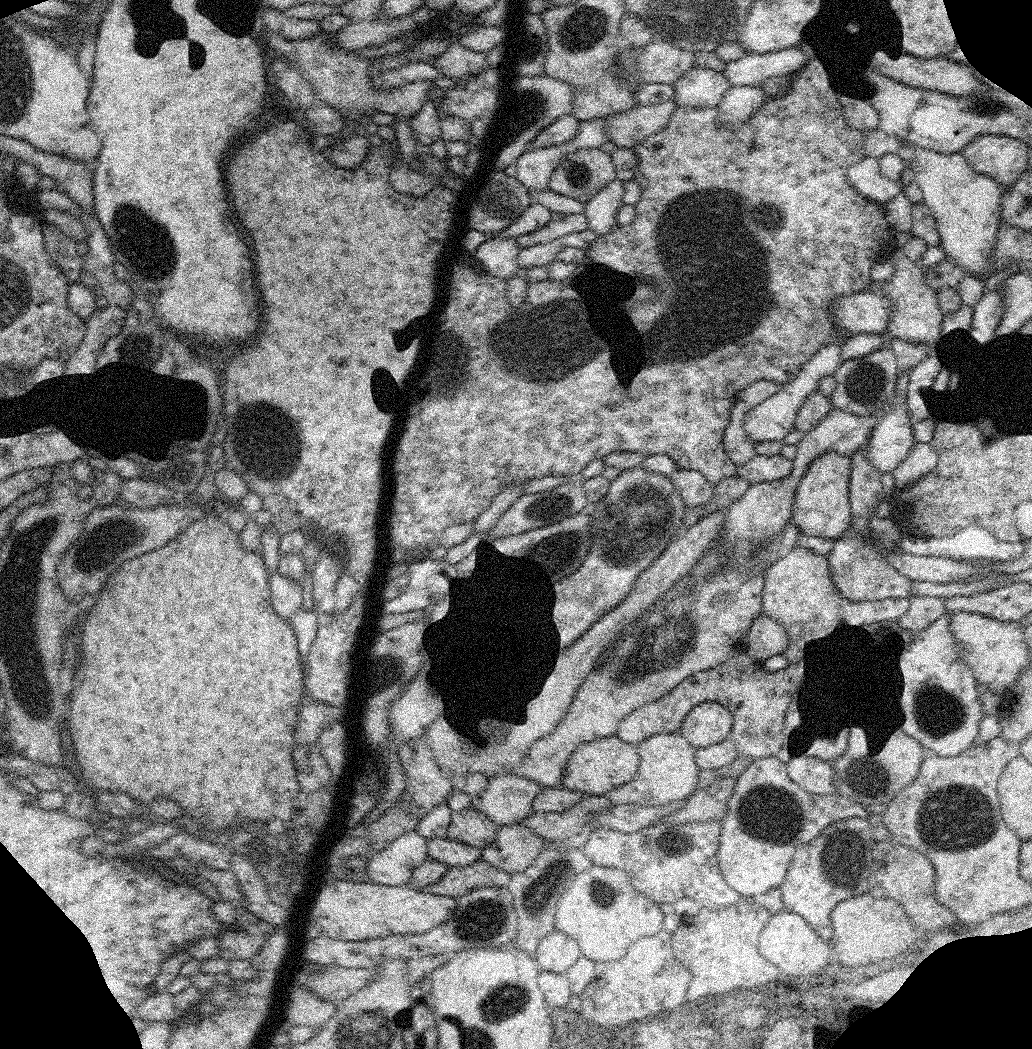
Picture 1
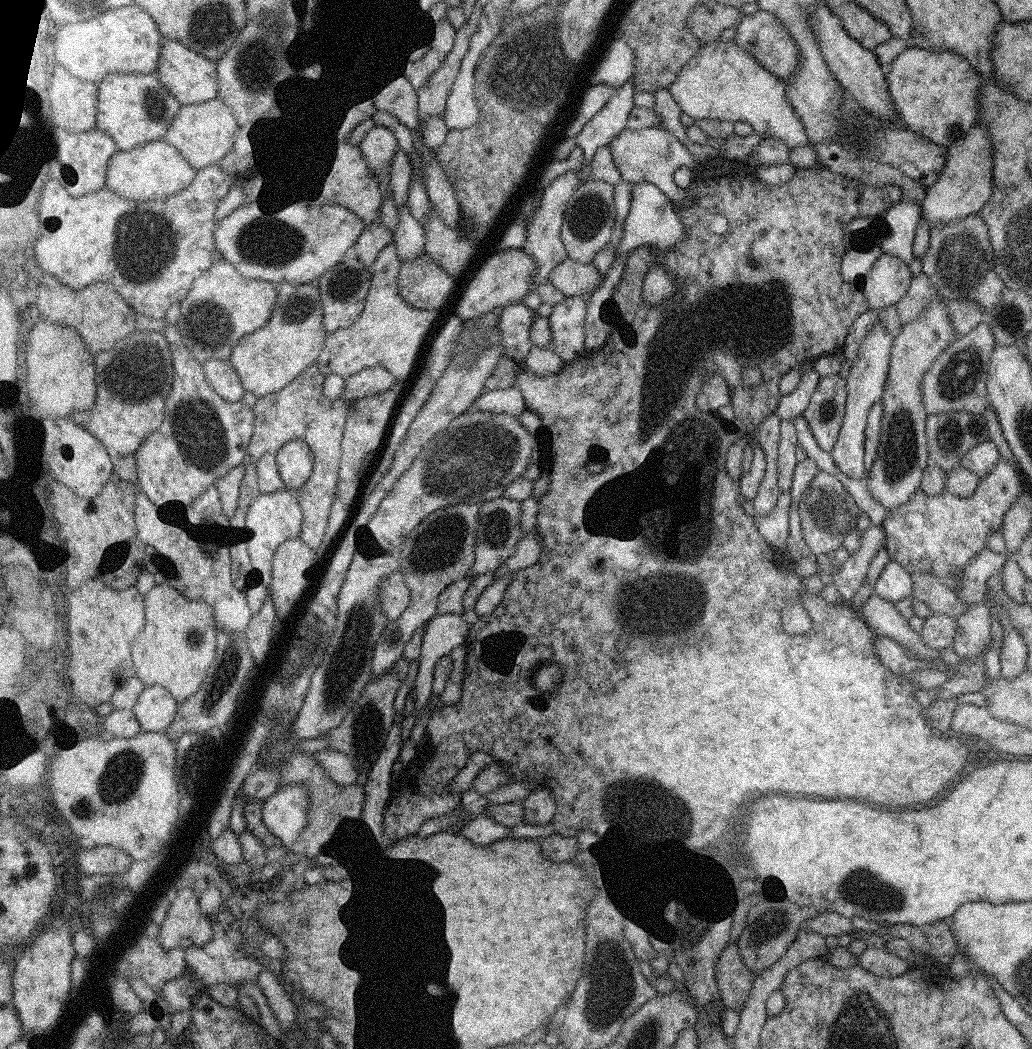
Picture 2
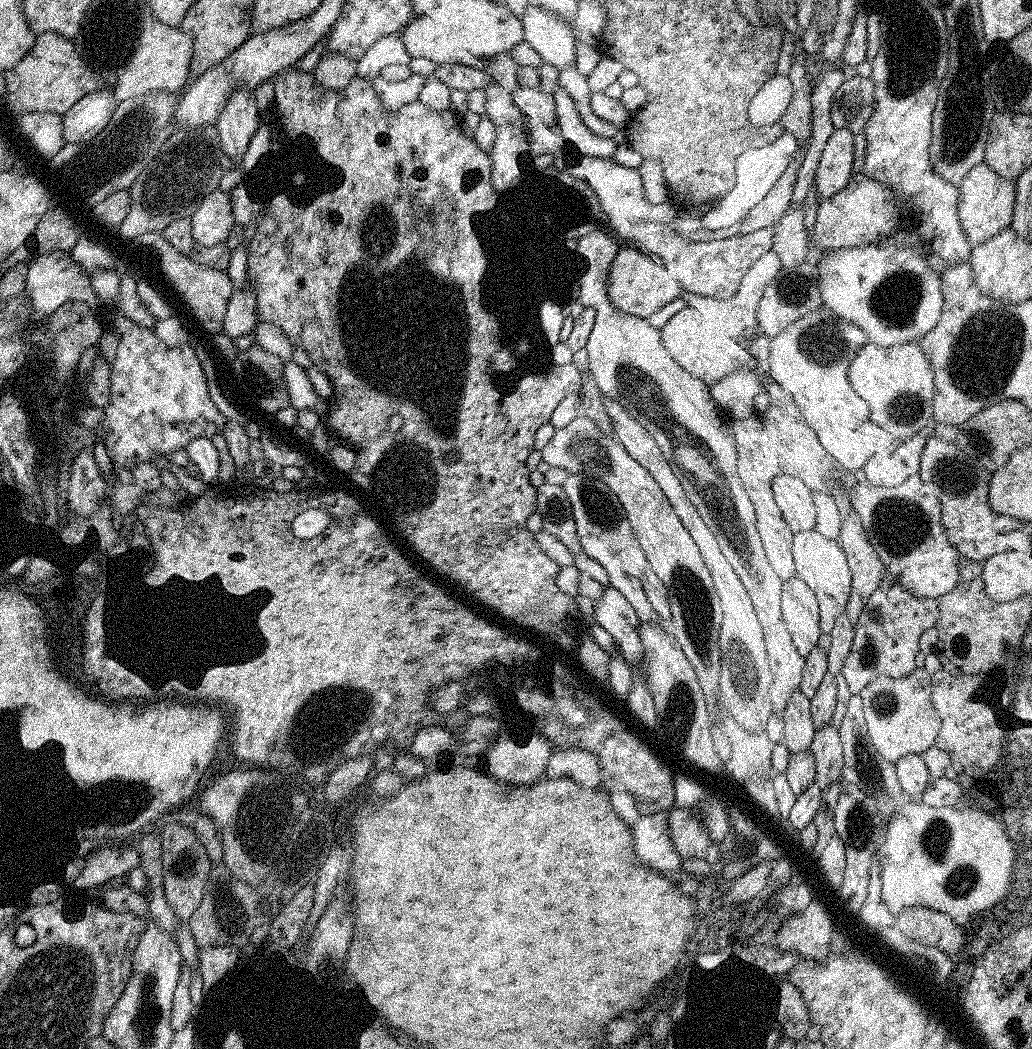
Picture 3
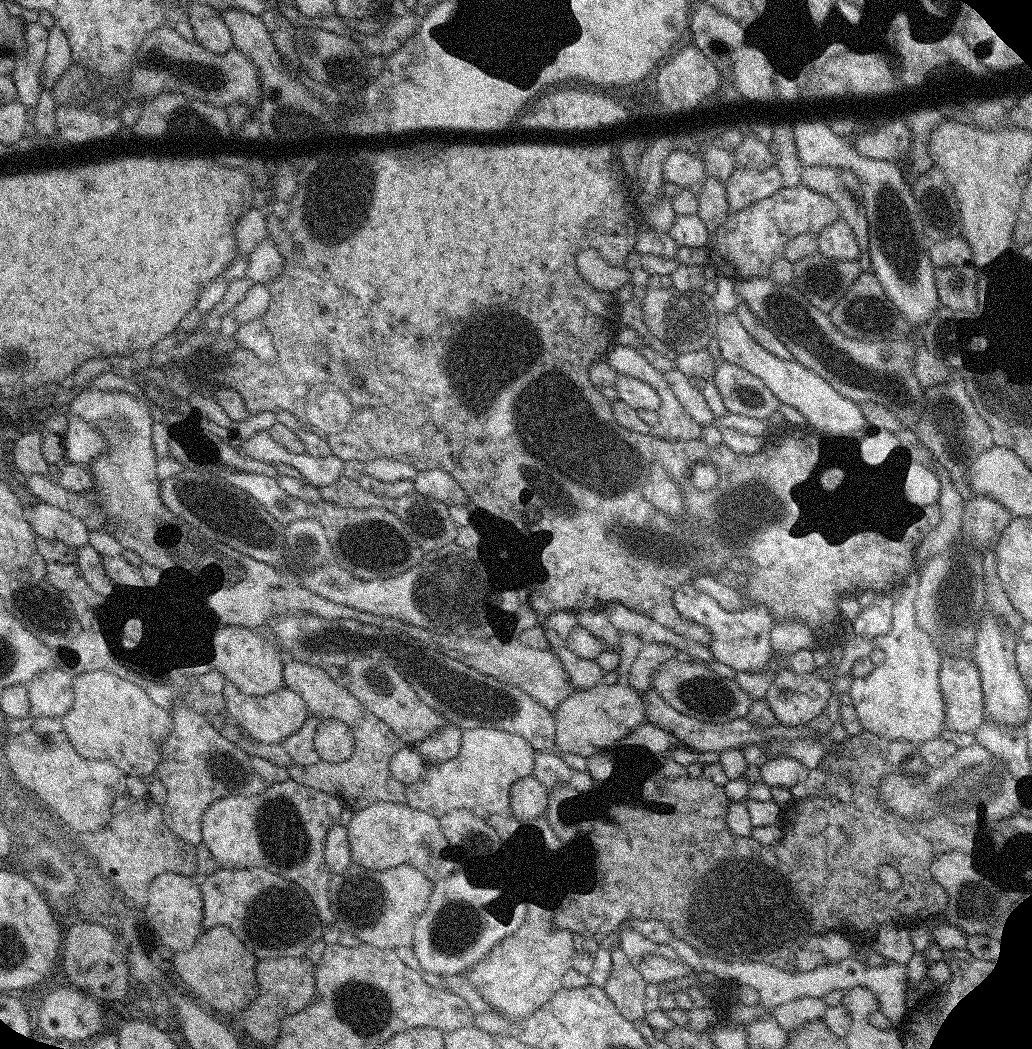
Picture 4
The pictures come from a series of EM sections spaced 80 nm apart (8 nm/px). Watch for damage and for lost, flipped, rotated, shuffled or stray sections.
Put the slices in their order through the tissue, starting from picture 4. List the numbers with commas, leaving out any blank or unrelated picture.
4, 2, 1, 3

